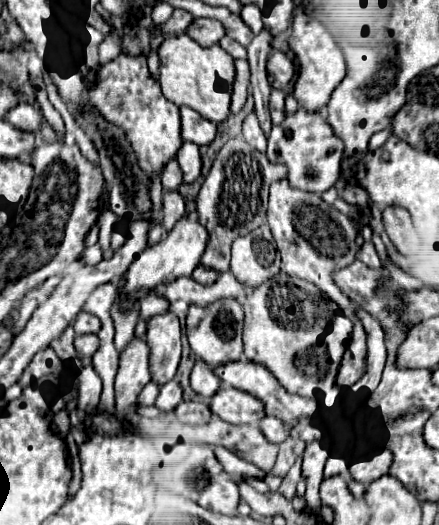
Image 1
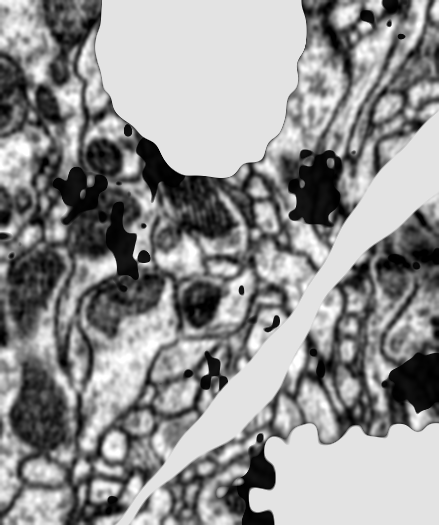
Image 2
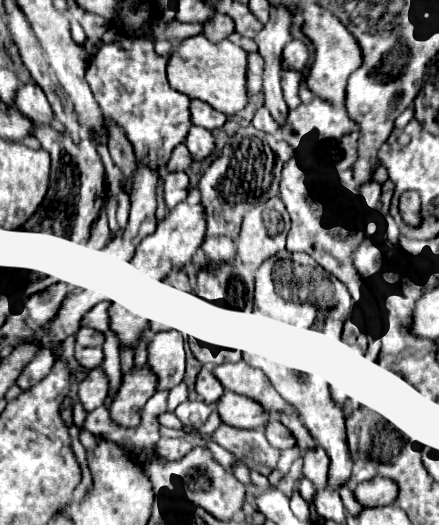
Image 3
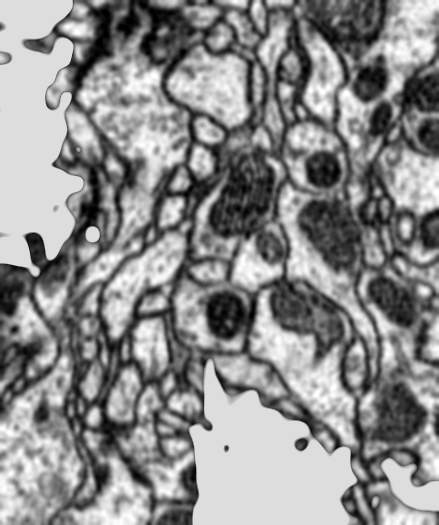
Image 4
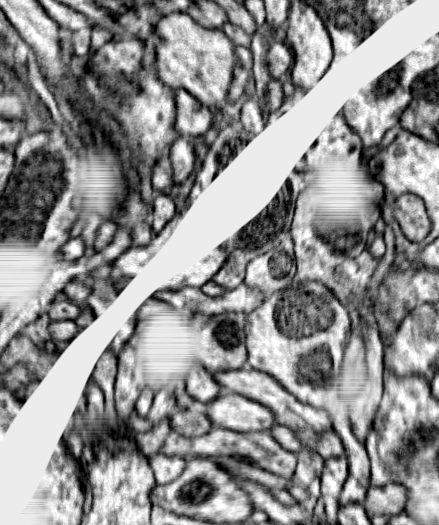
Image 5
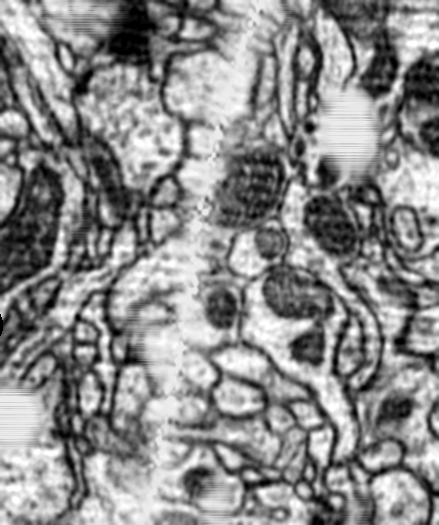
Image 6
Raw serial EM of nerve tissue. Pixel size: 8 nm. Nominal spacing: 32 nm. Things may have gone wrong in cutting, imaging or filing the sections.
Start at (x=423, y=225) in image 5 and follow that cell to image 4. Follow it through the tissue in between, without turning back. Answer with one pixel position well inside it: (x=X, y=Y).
(x=406, y=225)

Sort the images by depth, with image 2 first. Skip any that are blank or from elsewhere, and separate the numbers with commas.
2, 4, 3, 6, 1, 5

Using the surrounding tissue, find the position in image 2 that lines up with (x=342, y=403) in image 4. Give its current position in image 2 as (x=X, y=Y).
(x=94, y=398)

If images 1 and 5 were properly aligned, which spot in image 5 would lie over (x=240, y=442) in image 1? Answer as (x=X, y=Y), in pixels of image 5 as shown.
(x=253, y=450)

